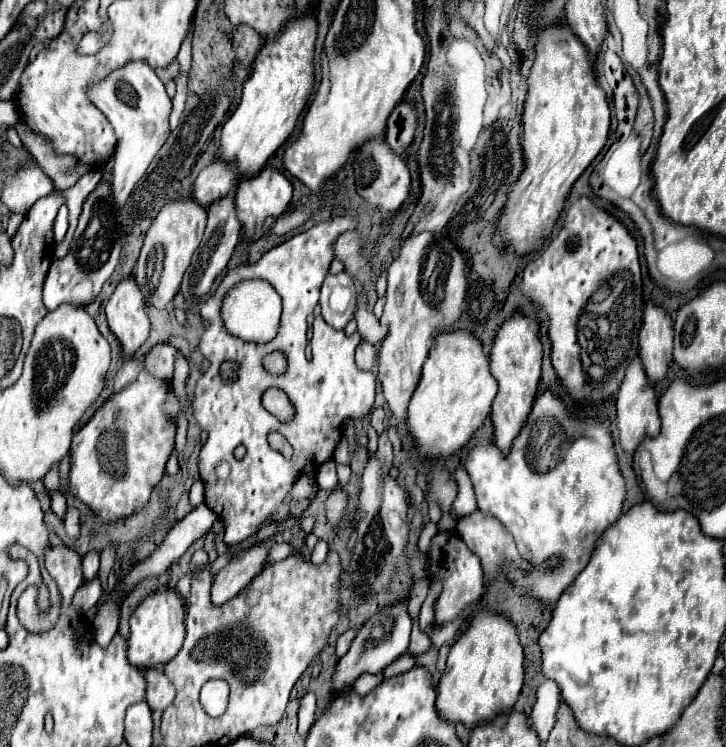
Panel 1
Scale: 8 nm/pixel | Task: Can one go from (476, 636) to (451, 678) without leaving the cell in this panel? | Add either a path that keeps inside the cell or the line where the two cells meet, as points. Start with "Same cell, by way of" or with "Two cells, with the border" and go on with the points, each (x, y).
Same cell, by way of (464, 647)

